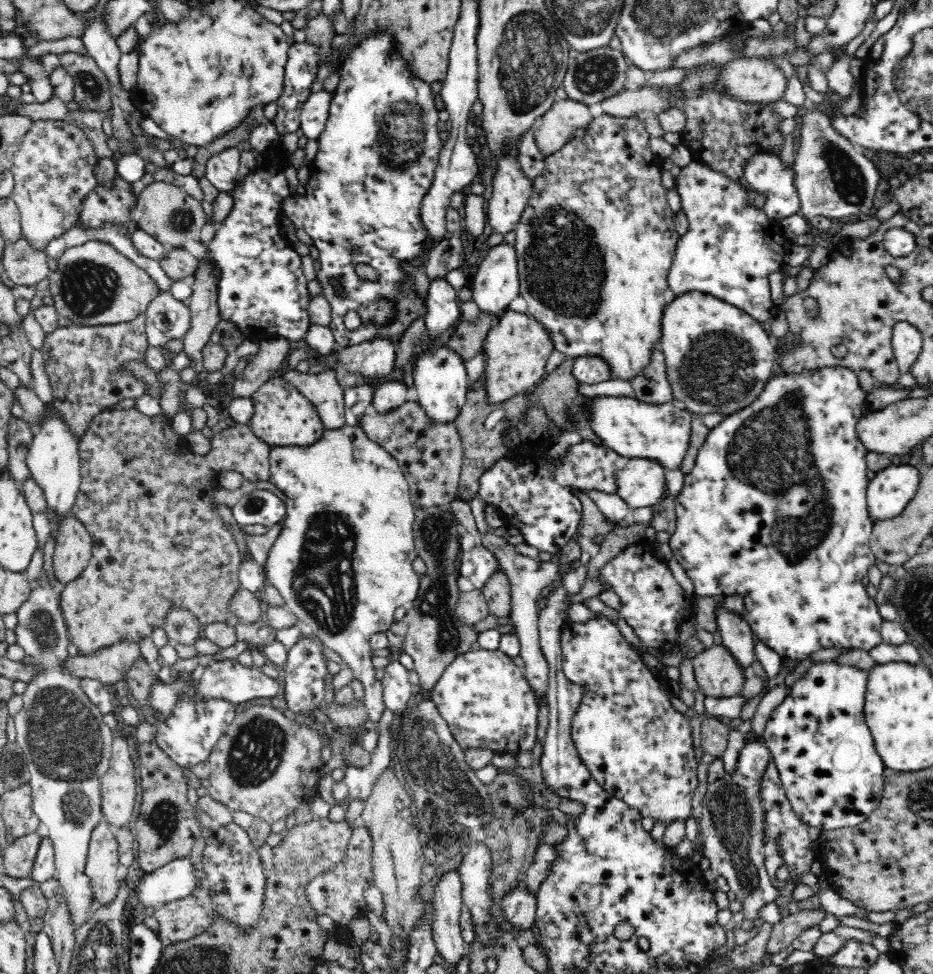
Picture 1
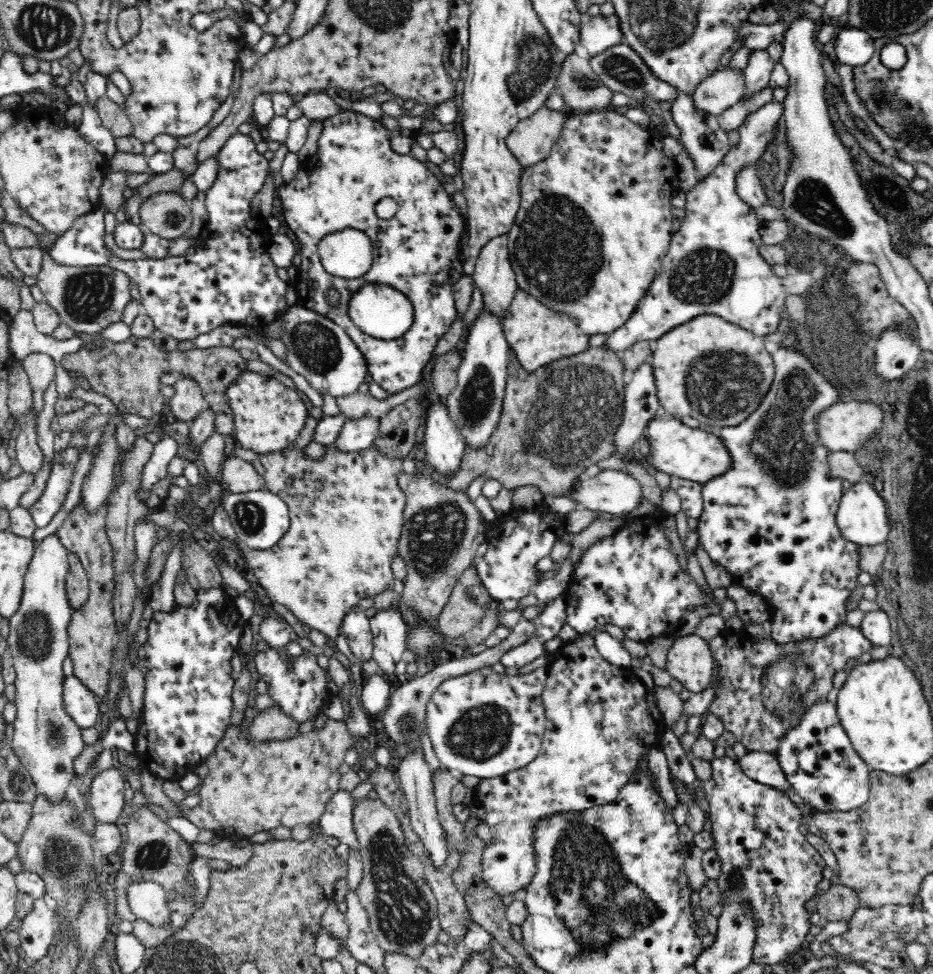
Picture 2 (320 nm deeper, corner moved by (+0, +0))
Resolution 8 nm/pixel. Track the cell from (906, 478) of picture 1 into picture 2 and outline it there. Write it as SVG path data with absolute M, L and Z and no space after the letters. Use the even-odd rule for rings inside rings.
M868 481L852 484L840 496L840 502L836 508L836 525L843 538L858 546L874 546L884 543L891 528L886 517L886 503L880 495L876 494L876 489Z

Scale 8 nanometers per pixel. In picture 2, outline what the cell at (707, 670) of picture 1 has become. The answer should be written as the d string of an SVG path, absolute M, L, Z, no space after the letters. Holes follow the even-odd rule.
M675 635L667 651L665 669L683 688L699 693L711 686L715 662L707 640L701 636Z

